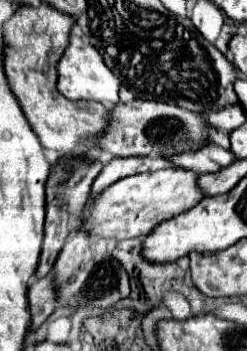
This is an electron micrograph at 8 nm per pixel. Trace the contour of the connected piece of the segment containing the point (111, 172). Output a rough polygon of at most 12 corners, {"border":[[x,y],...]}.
{"border":[[113,157],[93,183],[101,193],[115,181],[177,167],[163,157]]}

